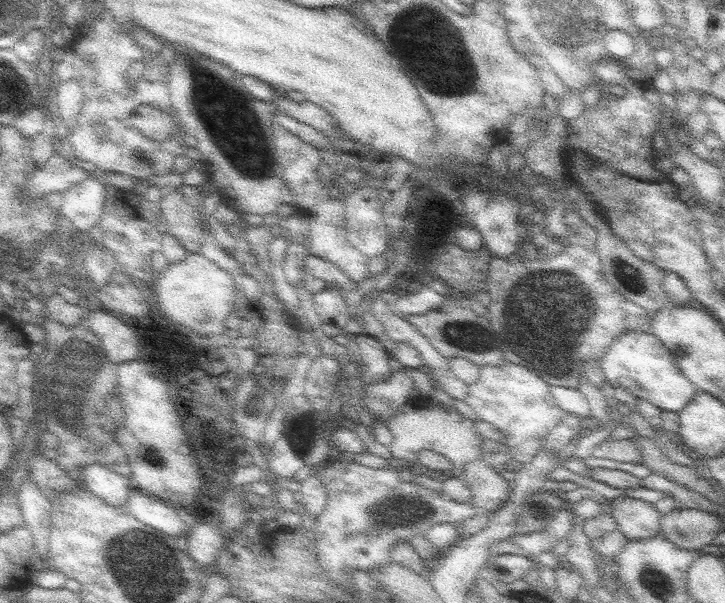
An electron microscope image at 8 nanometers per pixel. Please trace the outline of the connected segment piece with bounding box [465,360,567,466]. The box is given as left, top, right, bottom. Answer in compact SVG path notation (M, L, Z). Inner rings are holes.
M505 360L501 366L479 366L479 378L475 384L467 384L469 392L465 404L473 408L481 422L493 424L497 434L505 434L505 444L509 446L511 456L527 466L533 456L537 456L539 448L543 448L545 436L567 416L557 406L557 400L549 392L549 384L541 380L533 370L517 366Z

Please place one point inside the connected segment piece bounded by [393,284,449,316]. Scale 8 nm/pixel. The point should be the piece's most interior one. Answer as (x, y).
(420, 300)

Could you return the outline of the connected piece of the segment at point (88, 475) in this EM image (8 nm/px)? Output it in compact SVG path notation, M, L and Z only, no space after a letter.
M91 464L81 474L85 490L95 494L109 506L127 508L127 496L133 490L131 478L121 478L119 474L101 464Z

